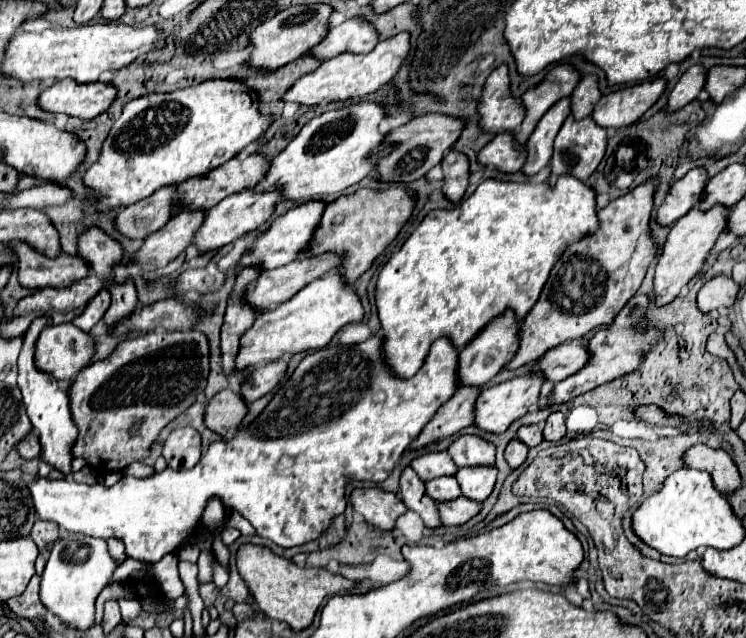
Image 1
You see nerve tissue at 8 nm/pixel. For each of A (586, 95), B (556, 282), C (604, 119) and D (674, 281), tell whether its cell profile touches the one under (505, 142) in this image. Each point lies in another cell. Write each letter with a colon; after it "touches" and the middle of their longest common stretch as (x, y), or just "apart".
A: apart
B: apart
C: apart
D: apart

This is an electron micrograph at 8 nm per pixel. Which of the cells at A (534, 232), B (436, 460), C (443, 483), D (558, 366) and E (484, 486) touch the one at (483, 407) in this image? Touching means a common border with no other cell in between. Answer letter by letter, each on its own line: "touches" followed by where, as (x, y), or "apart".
A: apart
B: apart
C: apart
D: touches (539, 373)
E: apart

